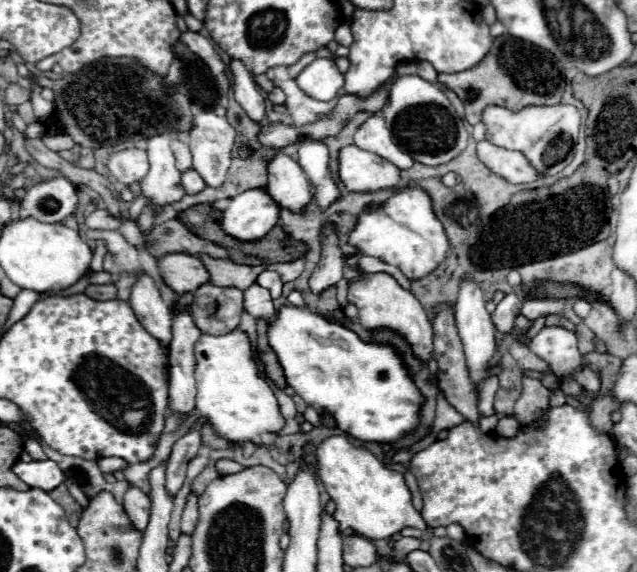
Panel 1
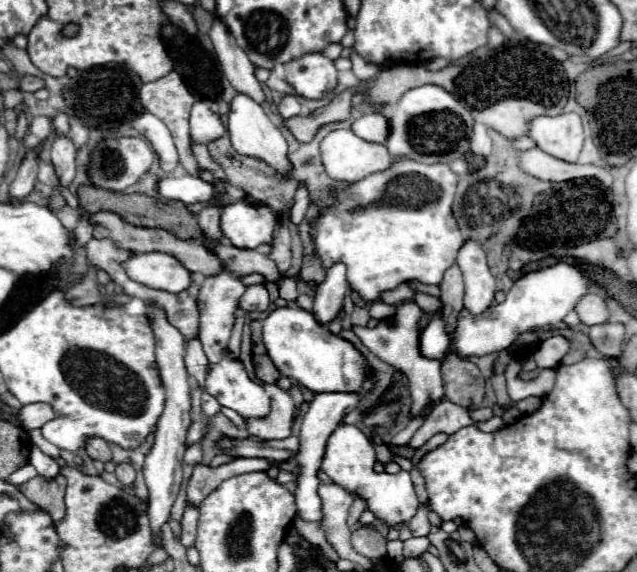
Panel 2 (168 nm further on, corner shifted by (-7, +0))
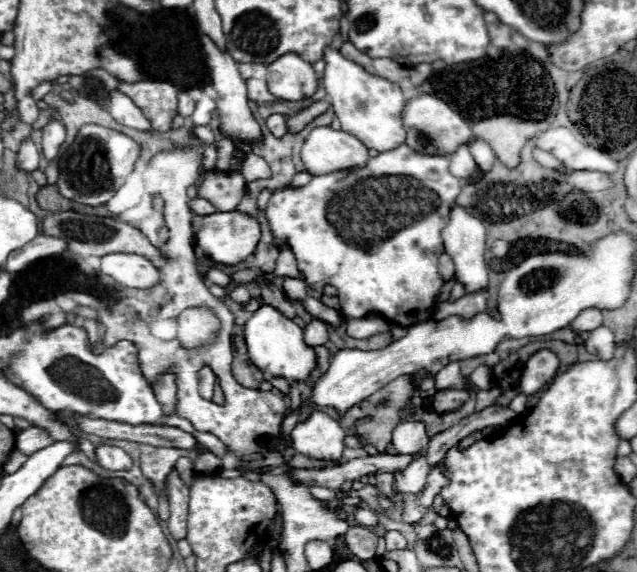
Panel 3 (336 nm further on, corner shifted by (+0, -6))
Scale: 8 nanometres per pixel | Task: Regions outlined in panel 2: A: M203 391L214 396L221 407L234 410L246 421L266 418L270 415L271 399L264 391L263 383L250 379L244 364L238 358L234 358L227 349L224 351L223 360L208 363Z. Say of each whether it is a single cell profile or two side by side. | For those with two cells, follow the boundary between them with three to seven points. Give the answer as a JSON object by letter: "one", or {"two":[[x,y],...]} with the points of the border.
{"A":"one"}

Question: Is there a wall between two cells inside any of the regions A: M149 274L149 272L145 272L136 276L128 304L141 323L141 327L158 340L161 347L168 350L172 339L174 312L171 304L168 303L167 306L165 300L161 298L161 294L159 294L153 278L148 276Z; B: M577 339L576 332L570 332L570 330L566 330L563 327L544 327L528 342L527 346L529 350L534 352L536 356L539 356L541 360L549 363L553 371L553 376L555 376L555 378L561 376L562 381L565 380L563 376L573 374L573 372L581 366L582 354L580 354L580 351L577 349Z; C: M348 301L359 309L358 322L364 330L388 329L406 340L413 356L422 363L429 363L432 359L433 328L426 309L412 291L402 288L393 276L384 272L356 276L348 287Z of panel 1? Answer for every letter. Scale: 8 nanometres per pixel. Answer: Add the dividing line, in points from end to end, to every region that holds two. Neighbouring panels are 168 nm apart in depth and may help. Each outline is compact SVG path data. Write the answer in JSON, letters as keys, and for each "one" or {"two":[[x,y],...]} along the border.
{"A":"one","B":"one","C":"one"}

